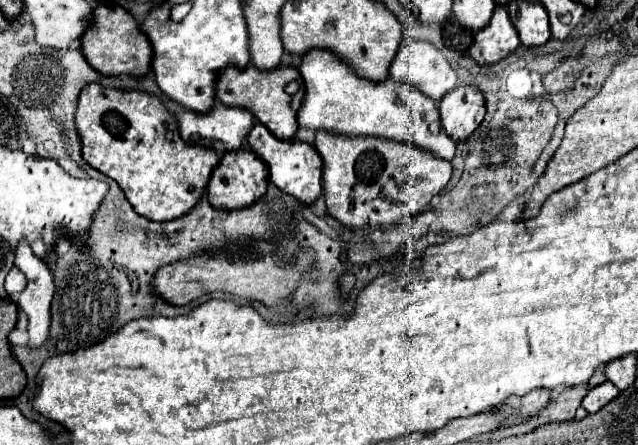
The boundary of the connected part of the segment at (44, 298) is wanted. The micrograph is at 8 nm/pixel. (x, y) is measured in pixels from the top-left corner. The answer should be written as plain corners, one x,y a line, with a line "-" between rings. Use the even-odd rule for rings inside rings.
20,242
16,254
16,266
26,274
28,286
20,294
18,304
28,316
28,346
38,348
48,340
50,330
50,304
54,296
54,278
48,266
36,258
28,242

